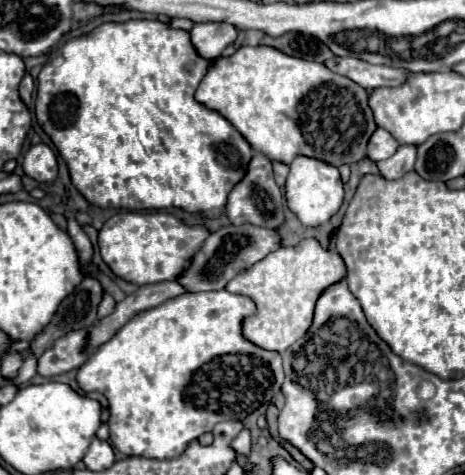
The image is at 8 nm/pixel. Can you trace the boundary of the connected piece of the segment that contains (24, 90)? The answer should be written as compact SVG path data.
M25 74L19 86L19 94L22 100L25 100L25 104L29 109L31 107L34 107L33 90L35 90L35 84L33 84L33 78L31 78L31 74Z

